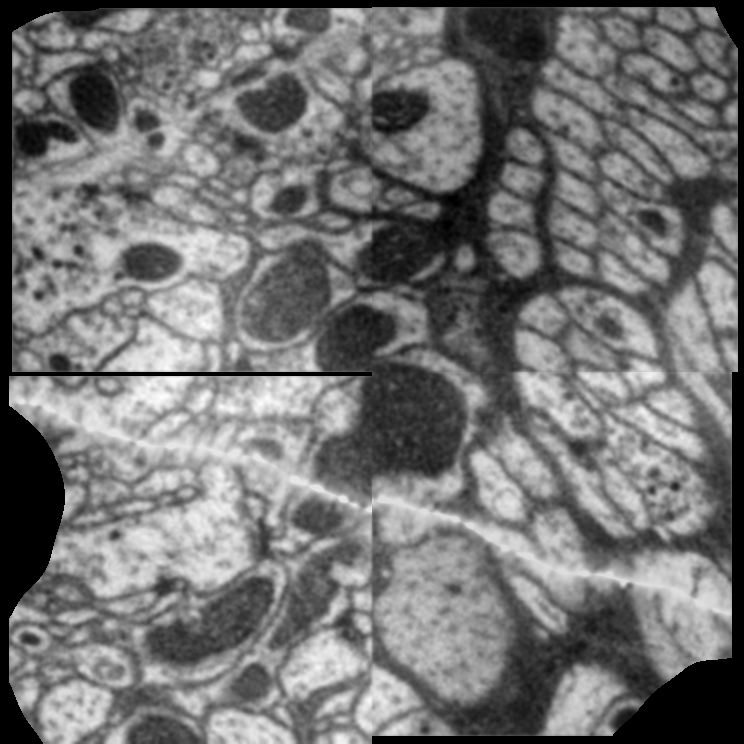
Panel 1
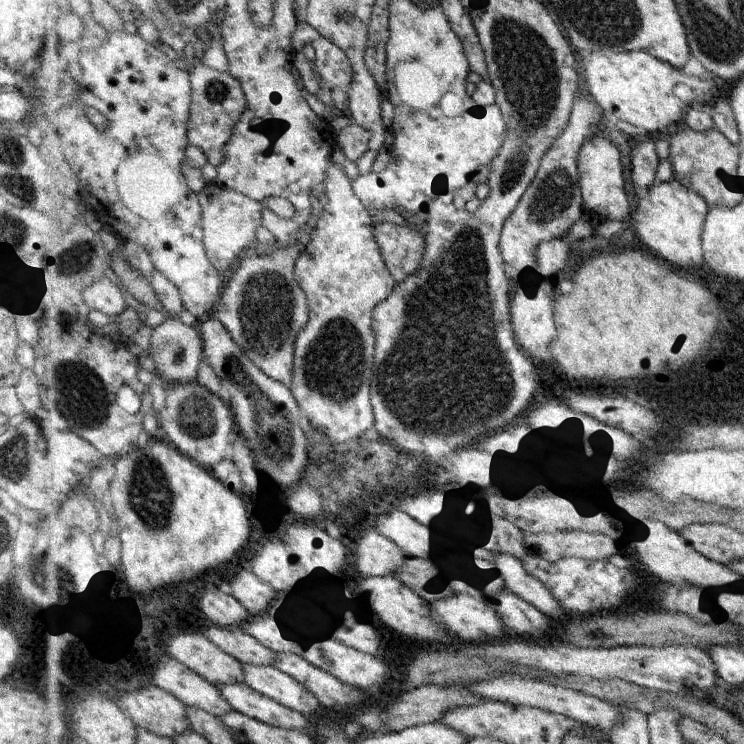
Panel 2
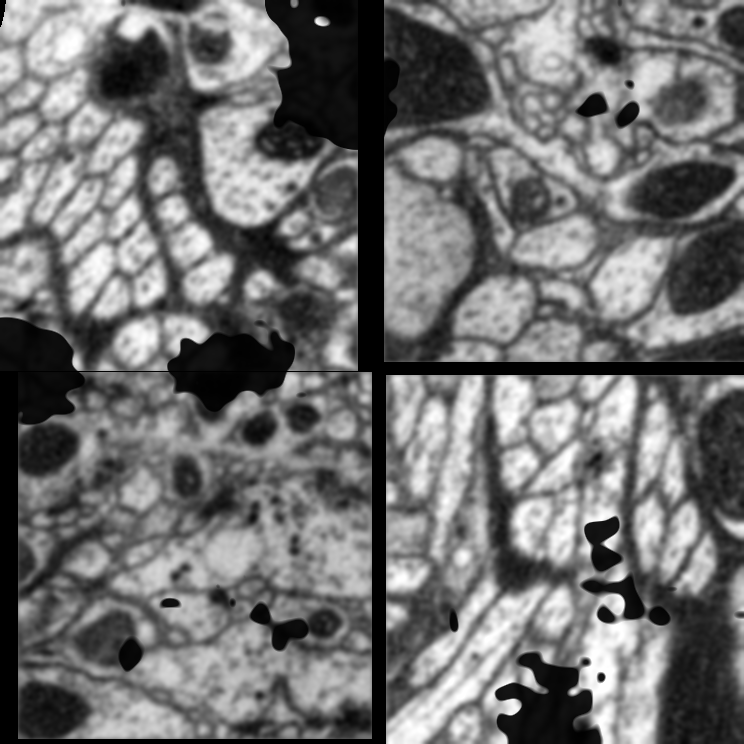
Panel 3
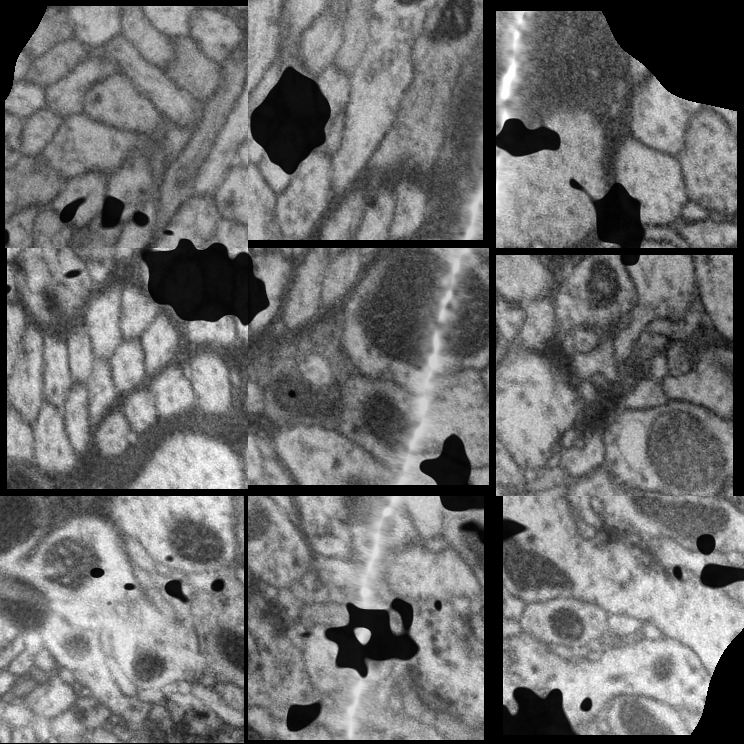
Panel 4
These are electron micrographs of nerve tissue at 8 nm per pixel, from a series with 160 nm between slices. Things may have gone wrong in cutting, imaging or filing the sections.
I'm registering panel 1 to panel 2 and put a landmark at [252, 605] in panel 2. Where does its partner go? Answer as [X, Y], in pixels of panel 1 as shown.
[519, 169]

